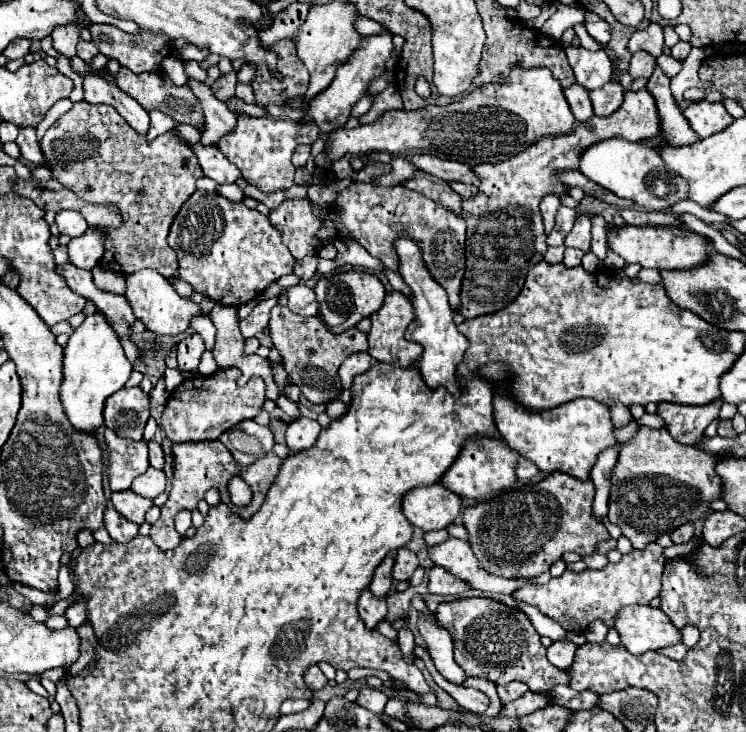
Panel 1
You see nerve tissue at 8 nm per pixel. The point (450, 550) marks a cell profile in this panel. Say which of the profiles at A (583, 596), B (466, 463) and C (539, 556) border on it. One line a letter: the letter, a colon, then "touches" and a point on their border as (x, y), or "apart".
A: touches (531, 583)
B: apart
C: touches (496, 575)

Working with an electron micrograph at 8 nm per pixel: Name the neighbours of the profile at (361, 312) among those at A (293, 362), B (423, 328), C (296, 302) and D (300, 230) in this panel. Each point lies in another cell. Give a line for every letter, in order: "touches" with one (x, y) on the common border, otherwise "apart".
A: touches (329, 328)
B: apart
C: touches (316, 302)
D: apart

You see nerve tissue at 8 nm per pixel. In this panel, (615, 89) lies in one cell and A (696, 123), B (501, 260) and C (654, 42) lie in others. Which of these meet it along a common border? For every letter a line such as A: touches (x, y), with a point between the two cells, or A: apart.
A: apart
B: touches (614, 111)
C: apart

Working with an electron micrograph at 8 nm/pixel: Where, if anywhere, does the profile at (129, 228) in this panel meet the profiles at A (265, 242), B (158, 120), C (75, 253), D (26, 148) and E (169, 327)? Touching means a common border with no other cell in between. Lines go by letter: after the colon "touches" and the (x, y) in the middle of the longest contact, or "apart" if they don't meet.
A: touches (169, 232)
B: touches (157, 136)
C: touches (103, 244)
D: touches (43, 153)
E: touches (150, 268)

